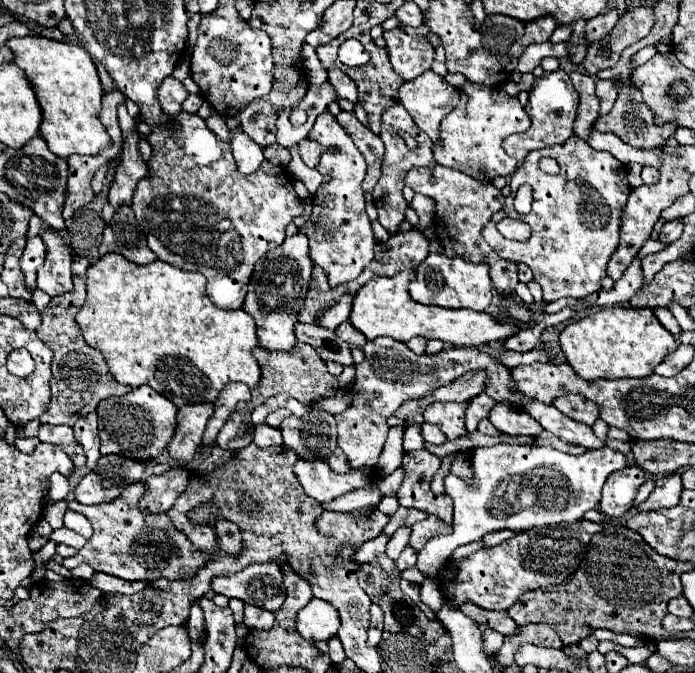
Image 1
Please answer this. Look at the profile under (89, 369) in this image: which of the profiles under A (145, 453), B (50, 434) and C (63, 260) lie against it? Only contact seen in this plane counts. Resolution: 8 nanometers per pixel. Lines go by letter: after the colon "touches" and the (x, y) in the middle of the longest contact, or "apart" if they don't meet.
A: touches (111, 396)
B: touches (57, 424)
C: touches (62, 294)

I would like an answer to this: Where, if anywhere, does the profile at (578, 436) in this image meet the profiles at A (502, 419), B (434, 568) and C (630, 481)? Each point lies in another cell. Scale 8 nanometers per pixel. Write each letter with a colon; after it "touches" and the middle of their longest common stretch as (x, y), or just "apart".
A: touches (534, 418)
B: touches (595, 448)
C: apart

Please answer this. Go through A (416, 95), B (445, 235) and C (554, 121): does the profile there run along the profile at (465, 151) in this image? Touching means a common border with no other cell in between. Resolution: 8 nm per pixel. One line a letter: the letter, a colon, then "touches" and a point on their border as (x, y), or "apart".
A: touches (446, 116)
B: touches (464, 173)
C: touches (516, 133)

